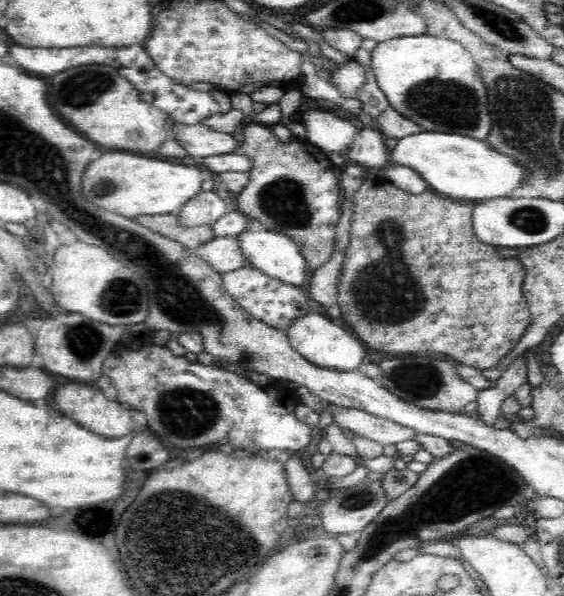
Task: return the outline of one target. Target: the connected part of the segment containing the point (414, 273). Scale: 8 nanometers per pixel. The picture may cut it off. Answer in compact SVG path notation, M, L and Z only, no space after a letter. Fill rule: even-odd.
M382 177L365 180L354 194L347 196L346 203L352 204L352 218L348 248L340 269L337 304L341 309L343 323L351 325L357 337L361 337L371 349L387 353L412 354L424 351L443 353L456 362L484 371L496 367L520 343L527 325L531 323L528 303L523 295L522 285L526 269L516 256L504 257L495 246L481 243L472 231L471 207L459 205L455 201L437 197L435 193L411 195Z

